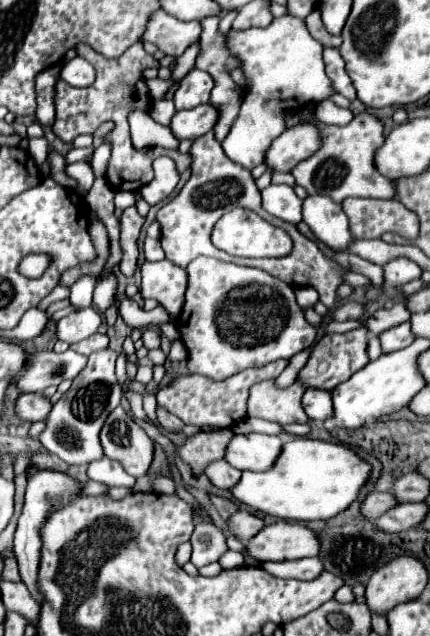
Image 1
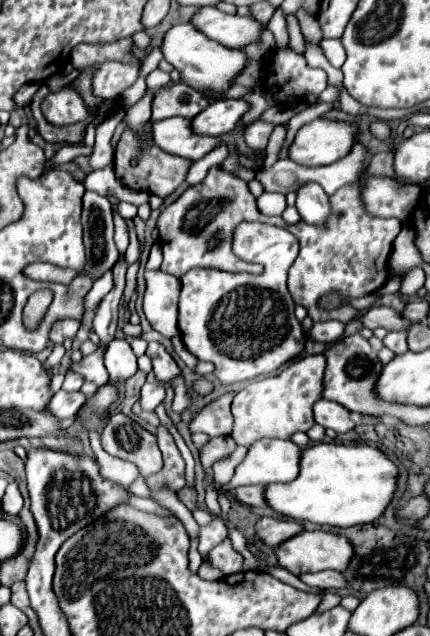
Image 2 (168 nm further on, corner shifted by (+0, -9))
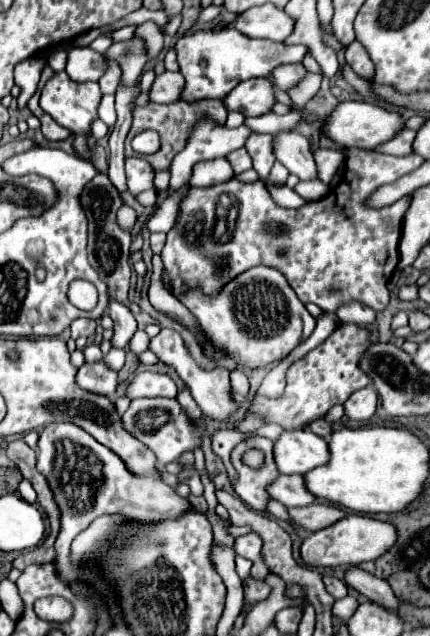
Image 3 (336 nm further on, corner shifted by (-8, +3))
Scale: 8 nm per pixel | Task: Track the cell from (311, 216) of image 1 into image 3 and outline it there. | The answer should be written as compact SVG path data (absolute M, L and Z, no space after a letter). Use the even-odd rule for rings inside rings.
M290 130L274 138L276 138L276 144L274 144L276 160L280 160L288 168L290 174L298 176L300 180L318 178L316 162L310 152L310 142L302 134L298 134L296 130Z

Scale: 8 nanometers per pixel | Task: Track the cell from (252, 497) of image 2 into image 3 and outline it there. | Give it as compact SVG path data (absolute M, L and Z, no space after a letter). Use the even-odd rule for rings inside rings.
M278 476L268 488L266 492L282 502L286 508L290 506L308 506L312 504L316 498L304 488L304 478L302 476Z

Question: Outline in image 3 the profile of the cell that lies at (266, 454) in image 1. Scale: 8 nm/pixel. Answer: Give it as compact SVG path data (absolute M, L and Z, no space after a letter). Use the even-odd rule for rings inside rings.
M286 430L274 442L274 462L280 474L304 474L328 462L328 444L310 430Z

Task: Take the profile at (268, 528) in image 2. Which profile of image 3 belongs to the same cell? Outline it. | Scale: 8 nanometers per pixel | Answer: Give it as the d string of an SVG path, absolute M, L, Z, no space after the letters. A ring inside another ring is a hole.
M318 502L304 506L304 508L288 508L288 514L296 526L300 526L308 532L326 528L326 526L334 524L338 518L346 516L344 510L340 510L336 506L328 506L328 504L318 504Z

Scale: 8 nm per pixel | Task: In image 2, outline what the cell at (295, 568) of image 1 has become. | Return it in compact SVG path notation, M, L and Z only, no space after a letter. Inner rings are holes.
M324 570L324 572L316 572L316 574L302 574L300 580L306 582L308 586L316 586L316 588L322 588L322 590L348 588L348 582L344 580L344 574L334 572L334 570Z

